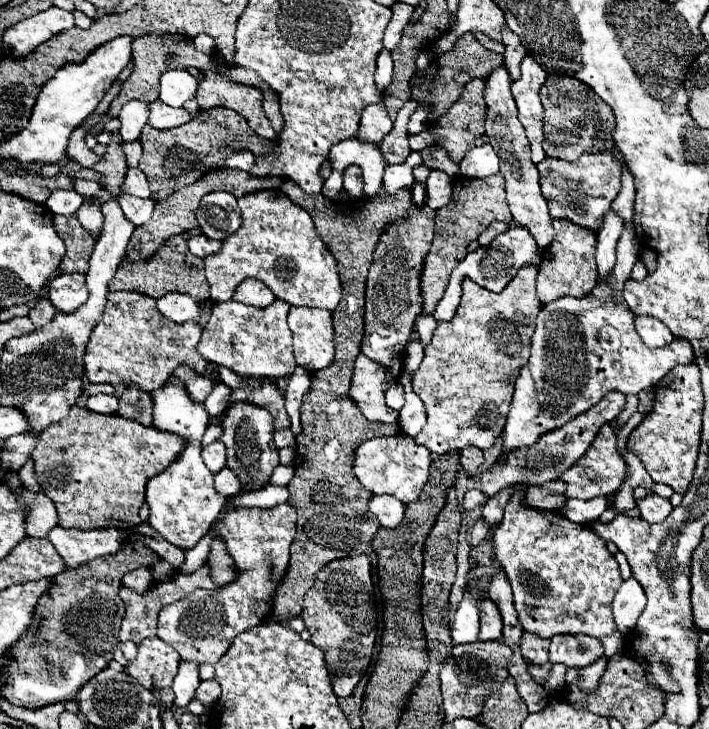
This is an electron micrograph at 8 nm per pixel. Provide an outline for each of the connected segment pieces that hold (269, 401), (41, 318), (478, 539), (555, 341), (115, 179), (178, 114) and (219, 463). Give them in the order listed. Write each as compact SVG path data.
M265 378L263 386L259 390L235 388L229 402L237 402L237 400L249 400L261 408L267 408L273 414L277 430L289 426L289 416L285 412L285 404L283 404L283 392L277 388L277 382L273 378Z
M37 304L37 306L31 308L31 312L29 312L29 318L31 318L31 322L35 324L35 328L41 328L41 326L49 324L53 316L55 316L55 310L53 310L51 304Z
M479 518L479 520L475 522L475 526L471 528L471 544L473 544L473 546L481 544L481 542L487 538L487 534L489 534L489 526L485 526L485 522Z
M613 148L611 152L621 162L621 190L611 208L621 214L627 228L617 242L617 262L609 272L609 282L599 282L585 298L563 296L549 302L537 314L537 324L531 342L531 358L515 380L515 394L503 434L503 452L521 446L531 446L535 440L569 422L573 416L589 410L611 390L623 394L639 394L643 388L655 386L673 366L693 360L693 350L685 338L675 338L669 346L647 348L633 326L633 312L629 310L621 290L631 278L631 270L639 260L641 244L635 242L633 230L633 200L635 186L625 156Z
M113 134L113 140L109 142L107 154L103 156L103 160L97 166L93 166L97 172L103 174L103 178L105 178L103 188L107 188L111 194L121 194L119 186L123 184L123 176L125 176L125 170L127 170L121 144L123 144L121 136Z
M161 100L151 102L151 116L149 116L149 124L157 126L159 130L167 130L167 128L177 128L183 126L185 122L189 122L193 116L189 110L185 108L173 108L163 104Z
M215 440L213 444L203 448L203 462L207 464L207 468L217 474L219 470L225 468L225 444L221 440Z

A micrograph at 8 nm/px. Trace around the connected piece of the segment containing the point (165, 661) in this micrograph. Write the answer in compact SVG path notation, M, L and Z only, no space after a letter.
M147 638L139 644L139 654L129 662L127 672L147 690L157 692L165 686L171 686L177 668L179 654L173 646L165 644L159 638Z

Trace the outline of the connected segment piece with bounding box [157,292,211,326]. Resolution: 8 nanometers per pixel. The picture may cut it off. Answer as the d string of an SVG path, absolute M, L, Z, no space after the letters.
M173 292L173 294L165 294L157 300L157 308L161 310L161 314L165 316L173 316L175 322L187 322L187 320L195 320L195 318L201 318L201 326L207 324L209 320L209 314L211 310L203 310L201 314L201 306L199 302L195 302L191 296L187 294L179 294L179 292Z

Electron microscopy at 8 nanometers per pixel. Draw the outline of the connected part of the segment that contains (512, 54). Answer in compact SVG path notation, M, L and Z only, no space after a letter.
M509 28L503 30L503 44L505 44L505 68L509 70L511 78L517 80L521 76L521 60L527 56L527 50L523 48L517 34L513 34Z

